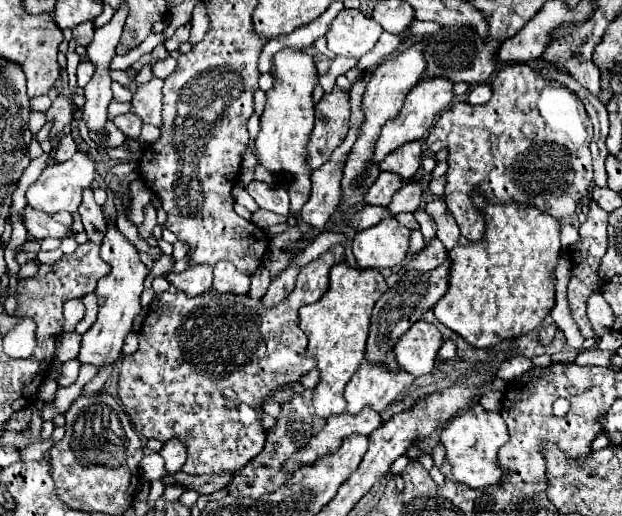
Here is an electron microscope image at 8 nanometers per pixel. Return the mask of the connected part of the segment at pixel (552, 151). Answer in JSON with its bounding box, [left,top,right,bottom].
[426,62,592,242]

